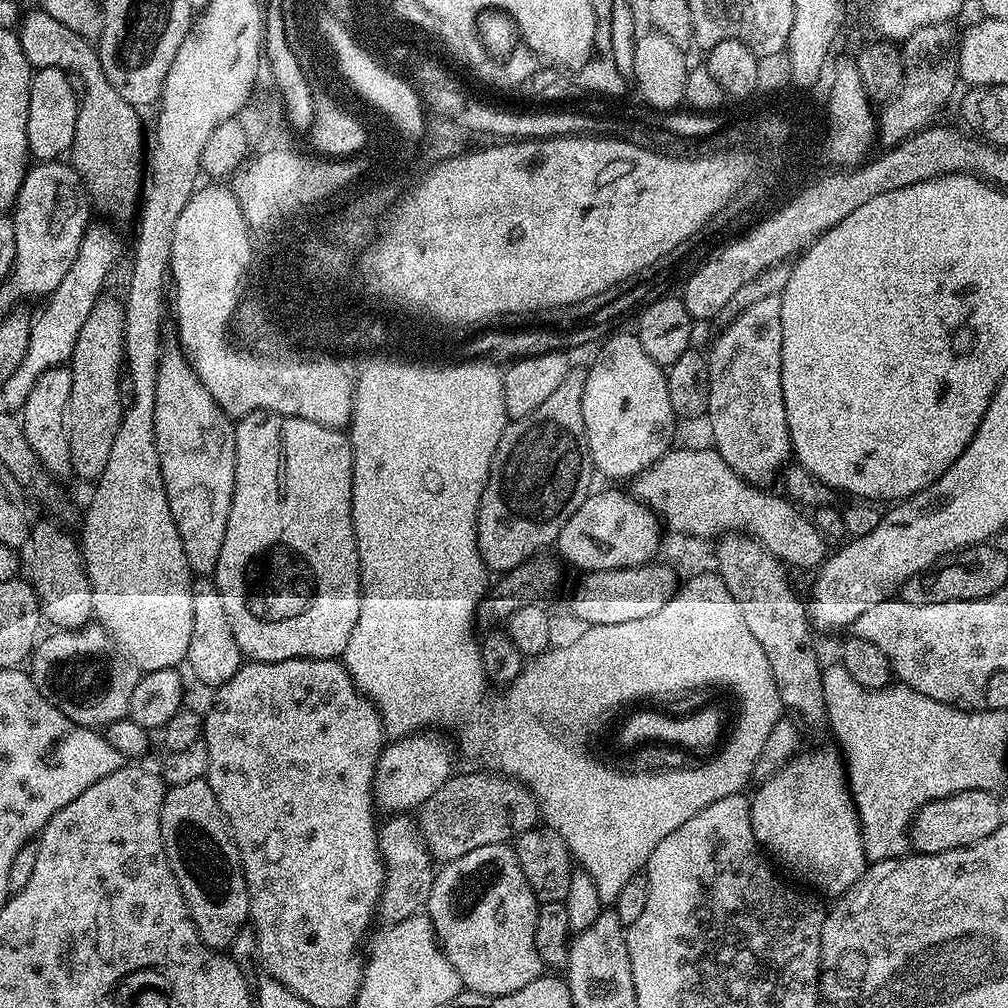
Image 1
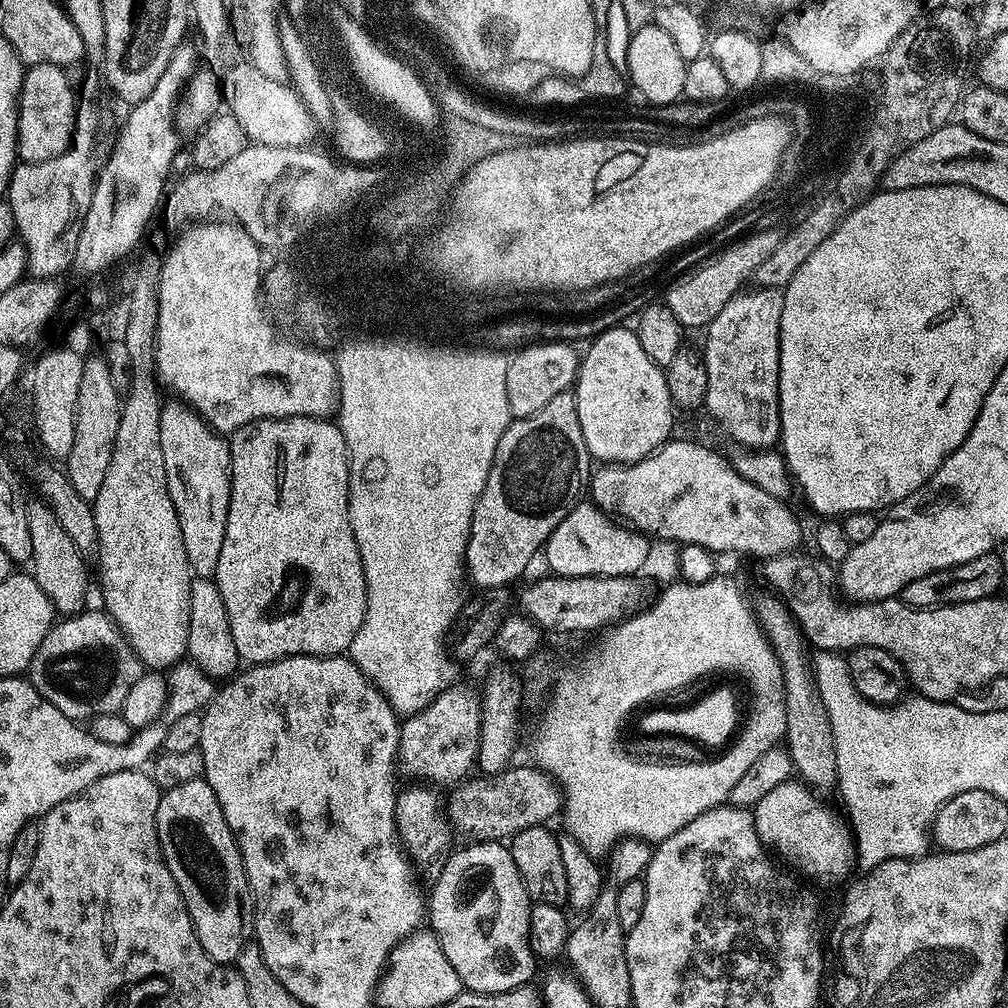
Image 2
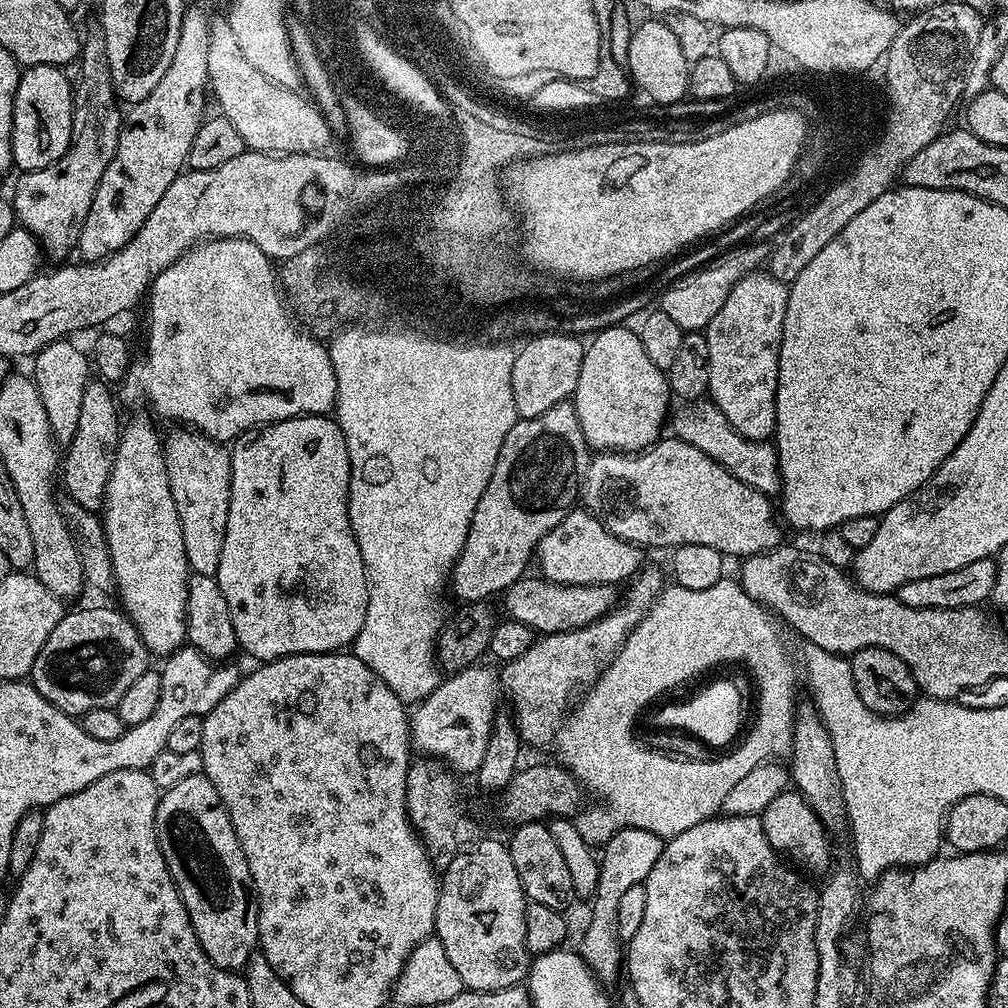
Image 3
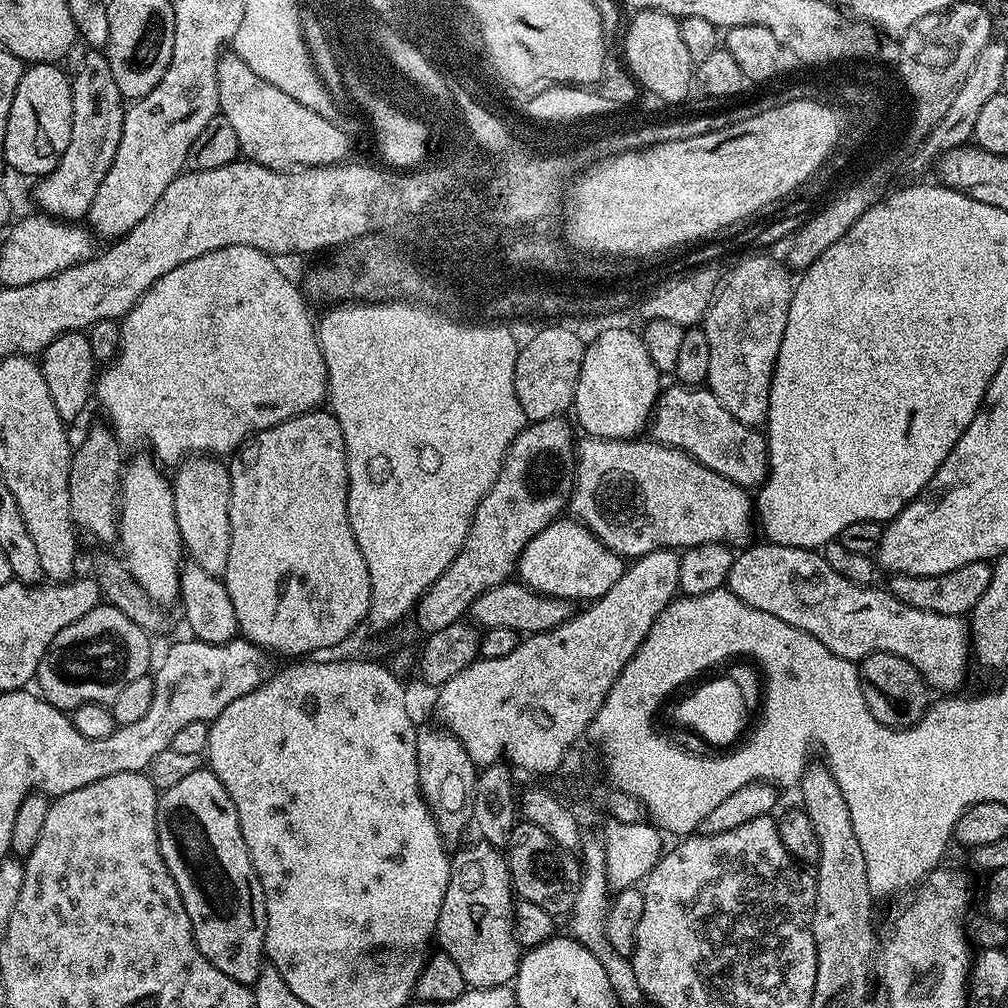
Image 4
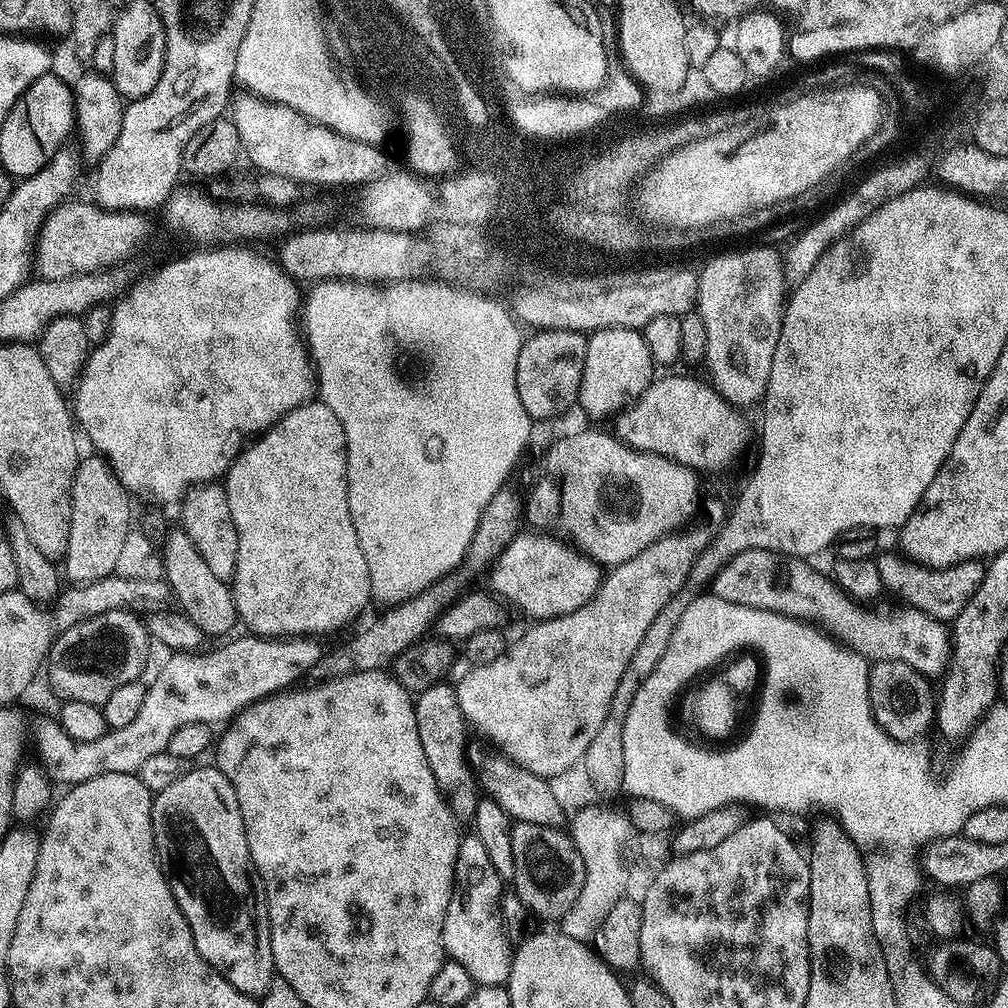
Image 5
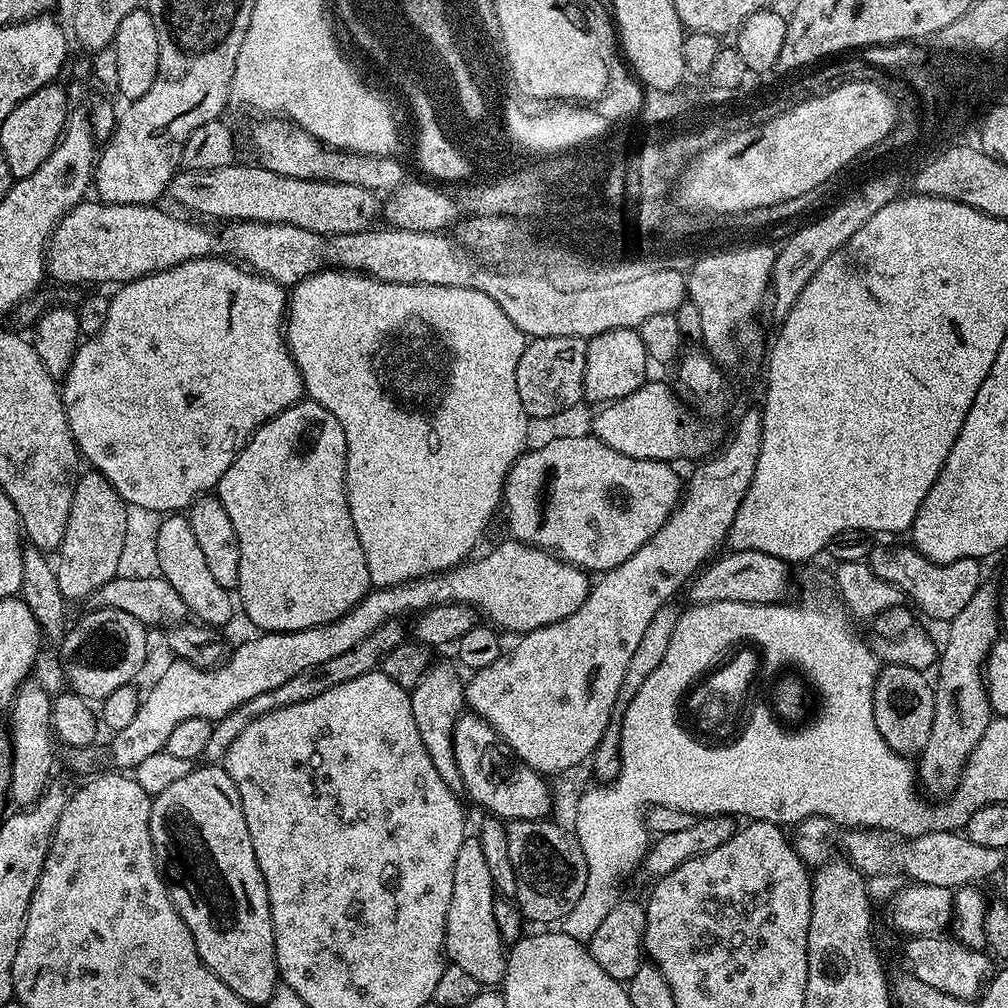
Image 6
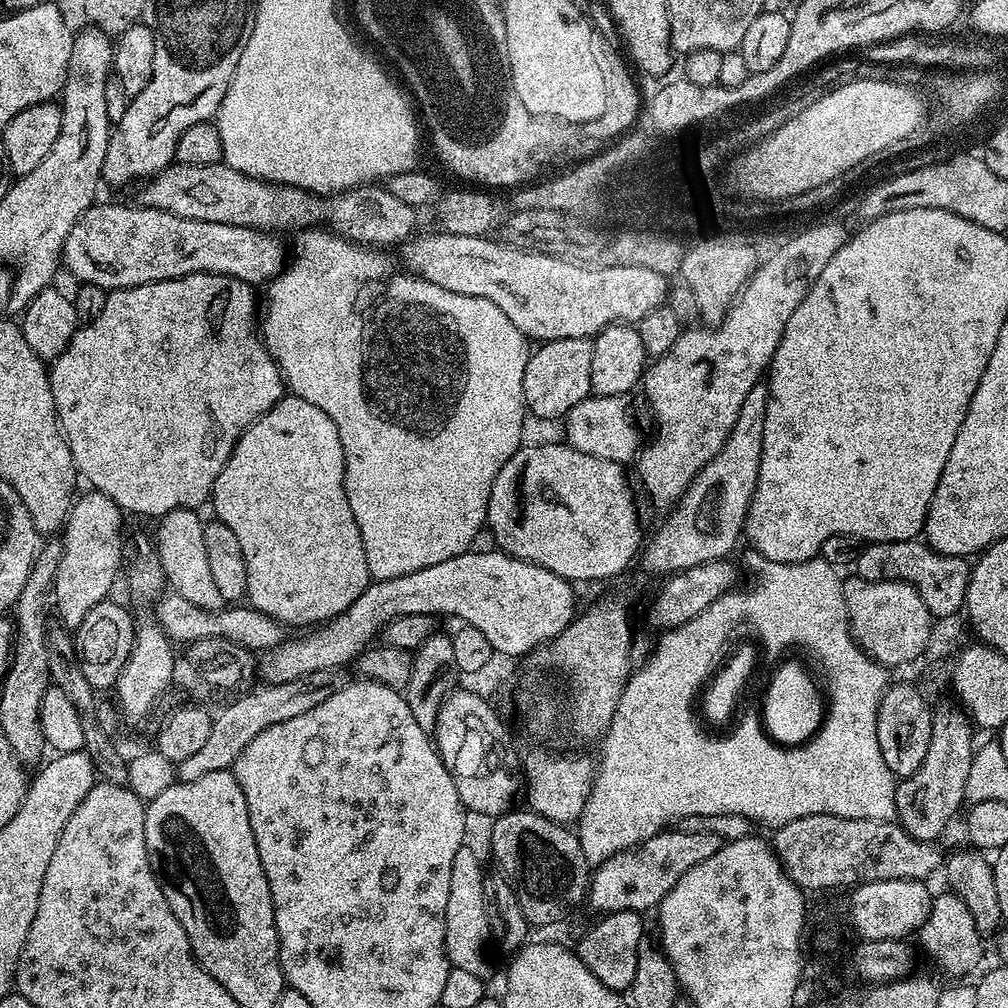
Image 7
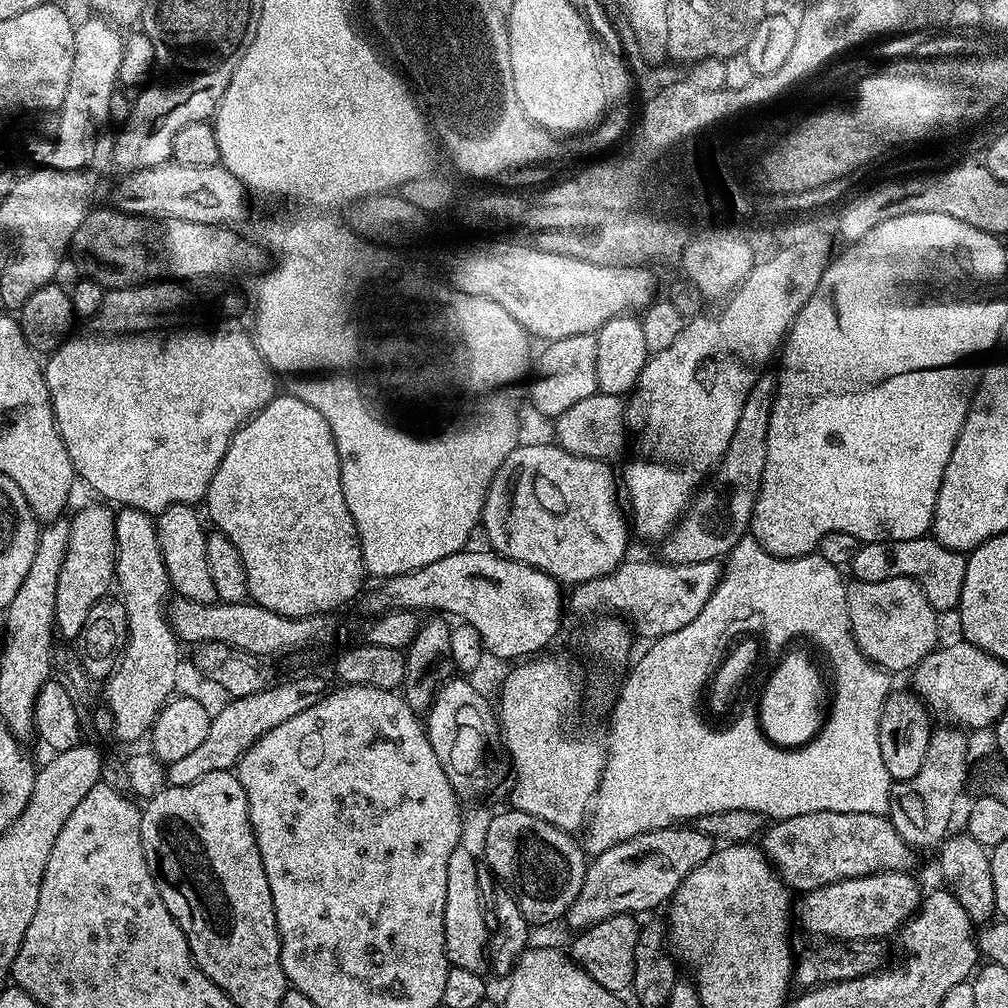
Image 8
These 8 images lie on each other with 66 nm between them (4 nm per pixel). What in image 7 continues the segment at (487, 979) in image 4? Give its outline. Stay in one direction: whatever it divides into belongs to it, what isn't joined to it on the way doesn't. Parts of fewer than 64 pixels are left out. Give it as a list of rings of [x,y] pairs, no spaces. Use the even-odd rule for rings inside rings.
[[[465,846],[458,850],[458,854],[454,854],[454,867],[450,870],[450,899],[446,902],[446,930],[444,931],[444,949],[446,950],[446,954],[448,955],[448,963],[451,967],[457,968],[458,970],[467,970],[468,973],[474,974],[475,976],[479,976],[481,978],[487,977],[488,972],[488,956],[484,951],[488,948],[488,908],[490,912],[490,900],[486,895],[484,897],[484,890],[486,894],[486,882],[484,886],[484,868],[480,865],[480,860],[476,857],[476,852],[471,846]]]

